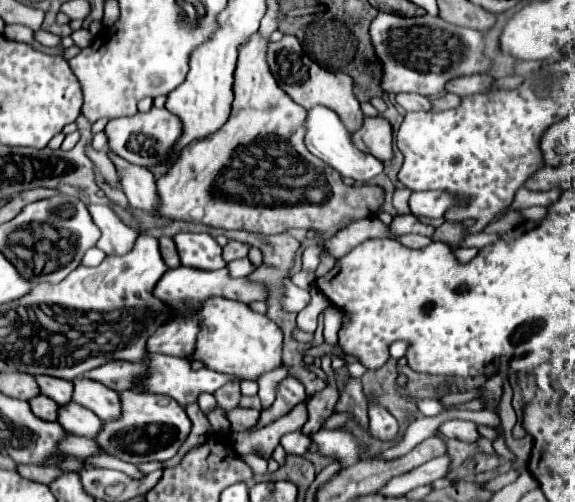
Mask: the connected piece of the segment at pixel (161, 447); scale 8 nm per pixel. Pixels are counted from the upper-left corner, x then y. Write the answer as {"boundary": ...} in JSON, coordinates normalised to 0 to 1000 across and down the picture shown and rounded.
{"boundary":[[[216,779],[216,835],[202,843],[181,843],[181,859],[174,863],[174,890],[181,902],[198,906],[223,922],[257,922],[257,918],[292,918],[299,914],[317,882],[327,875],[334,843],[303,795],[289,787],[243,787],[243,779]]]}

